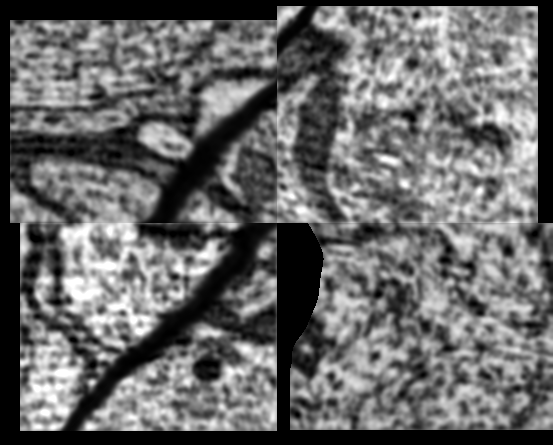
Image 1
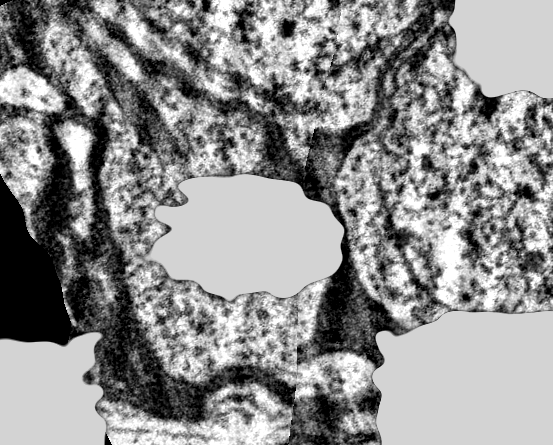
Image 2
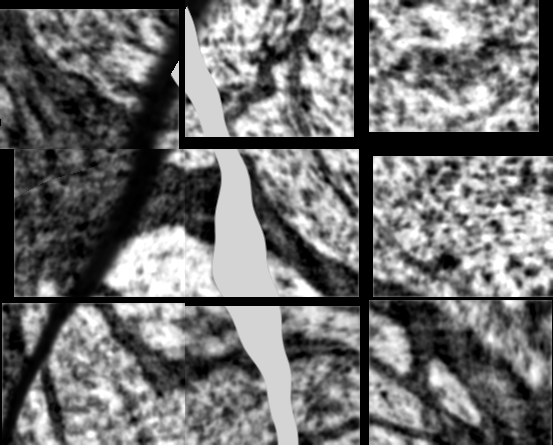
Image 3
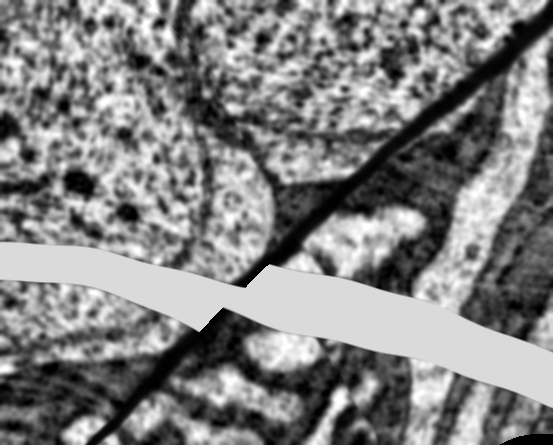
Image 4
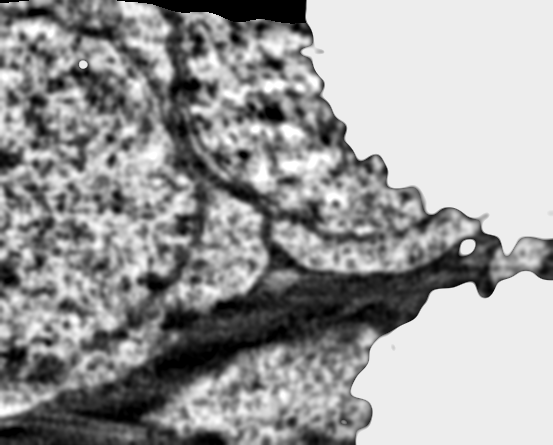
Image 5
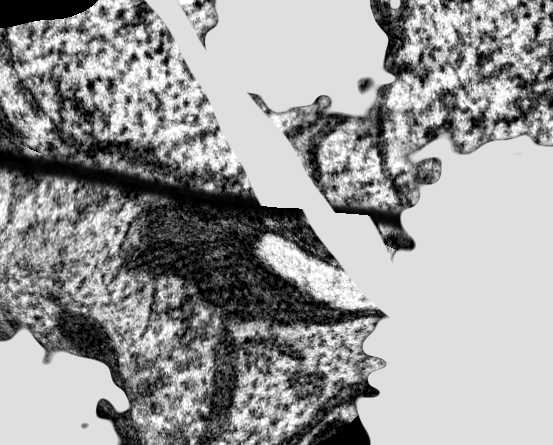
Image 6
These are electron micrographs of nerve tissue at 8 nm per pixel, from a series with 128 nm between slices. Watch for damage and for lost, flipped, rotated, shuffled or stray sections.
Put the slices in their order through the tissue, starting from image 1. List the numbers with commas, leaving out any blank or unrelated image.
1, 6, 3, 4, 5, 2

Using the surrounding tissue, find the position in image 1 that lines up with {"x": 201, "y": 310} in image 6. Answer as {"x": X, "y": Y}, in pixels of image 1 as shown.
{"x": 340, "y": 125}

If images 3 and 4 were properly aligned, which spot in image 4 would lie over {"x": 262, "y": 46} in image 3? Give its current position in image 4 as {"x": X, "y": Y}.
{"x": 225, "y": 74}

